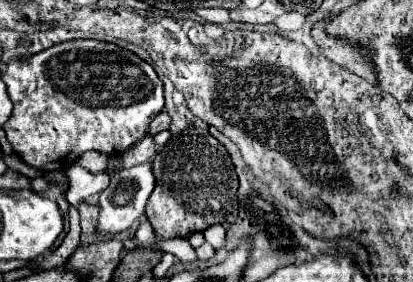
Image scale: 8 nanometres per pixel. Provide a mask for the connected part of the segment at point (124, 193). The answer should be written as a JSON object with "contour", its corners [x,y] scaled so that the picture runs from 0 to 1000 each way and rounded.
{"contour":[[[337,582],[322,596],[308,596],[288,610],[278,631],[269,631],[269,652],[240,688],[240,780],[235,780],[235,823],[240,830],[283,830],[308,809],[317,809],[346,759],[356,709],[375,667],[375,624],[366,610],[366,582]]]}

